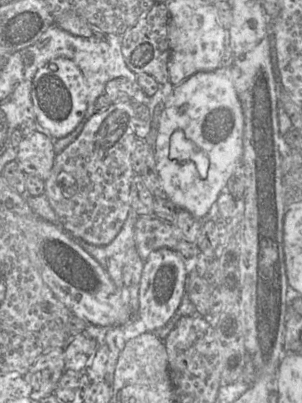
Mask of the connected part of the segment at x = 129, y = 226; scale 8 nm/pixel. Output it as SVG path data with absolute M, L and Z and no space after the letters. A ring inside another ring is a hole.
M131 208L129 214L117 234L117 236L107 245L93 245L84 241L78 241L108 273L114 284L121 290L129 305L134 320L137 319L139 309L139 287L141 281L144 260L139 256L135 243L135 224L139 215Z

